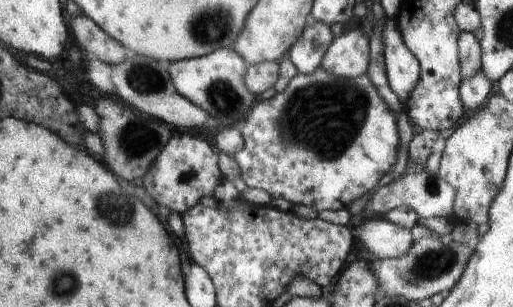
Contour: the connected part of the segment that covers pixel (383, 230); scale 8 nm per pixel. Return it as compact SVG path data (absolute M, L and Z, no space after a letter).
M382 218L364 219L357 231L361 247L378 260L403 258L414 243L411 230Z

